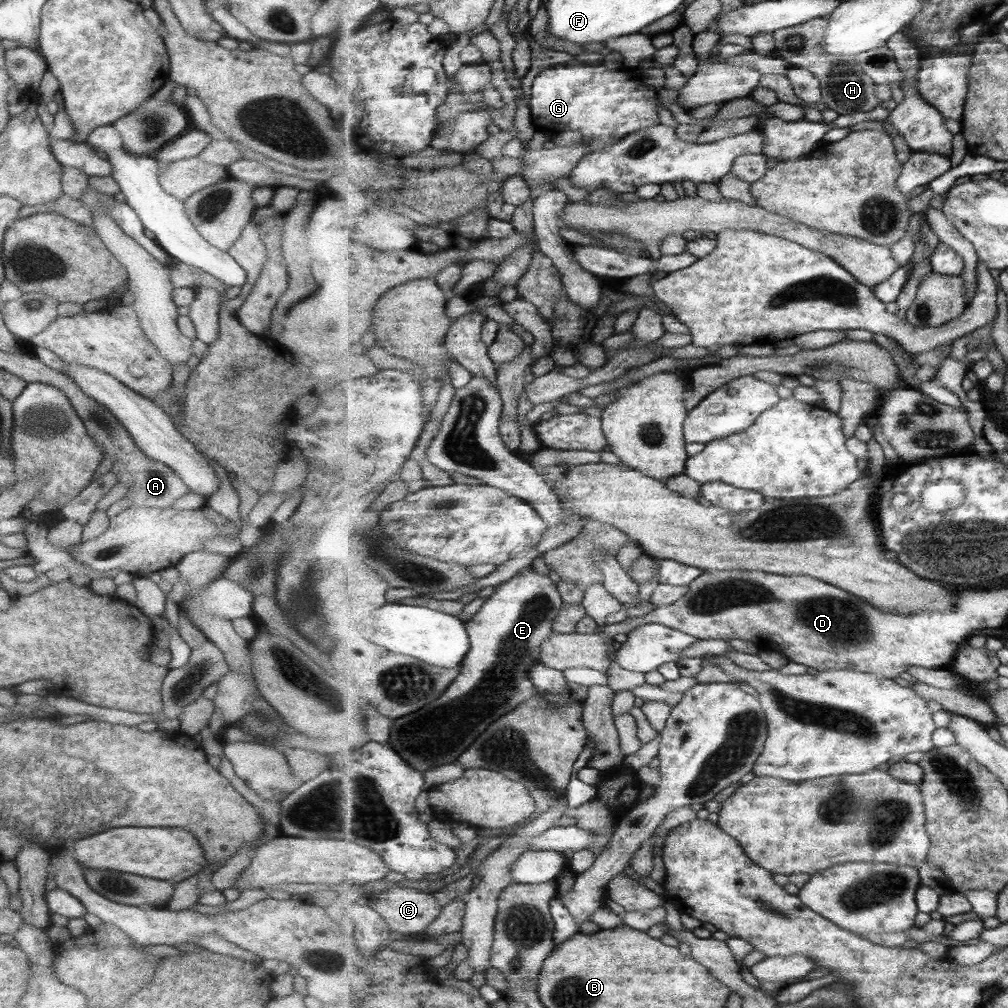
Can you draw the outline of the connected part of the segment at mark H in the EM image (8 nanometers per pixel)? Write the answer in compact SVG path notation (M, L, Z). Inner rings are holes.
M816 18L800 26L783 28L775 33L780 56L792 65L810 70L823 87L823 104L840 112L840 115L868 113L879 108L883 102L878 98L878 84L860 67L859 57L847 58L827 53L827 34L831 21L829 18Z

